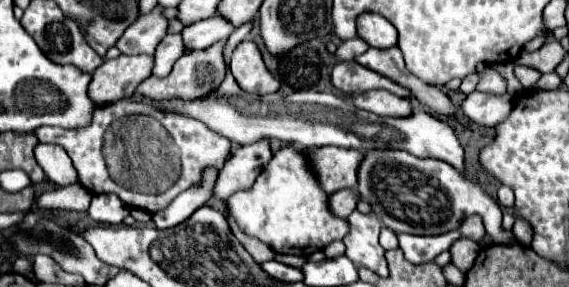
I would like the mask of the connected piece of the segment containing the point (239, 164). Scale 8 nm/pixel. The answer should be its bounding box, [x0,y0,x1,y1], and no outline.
[213,139,271,201]

